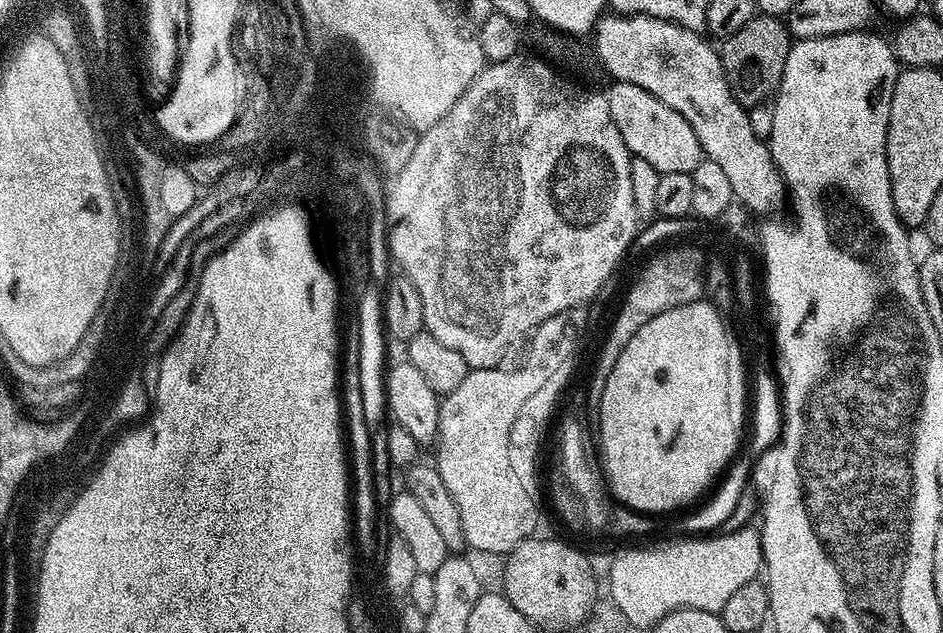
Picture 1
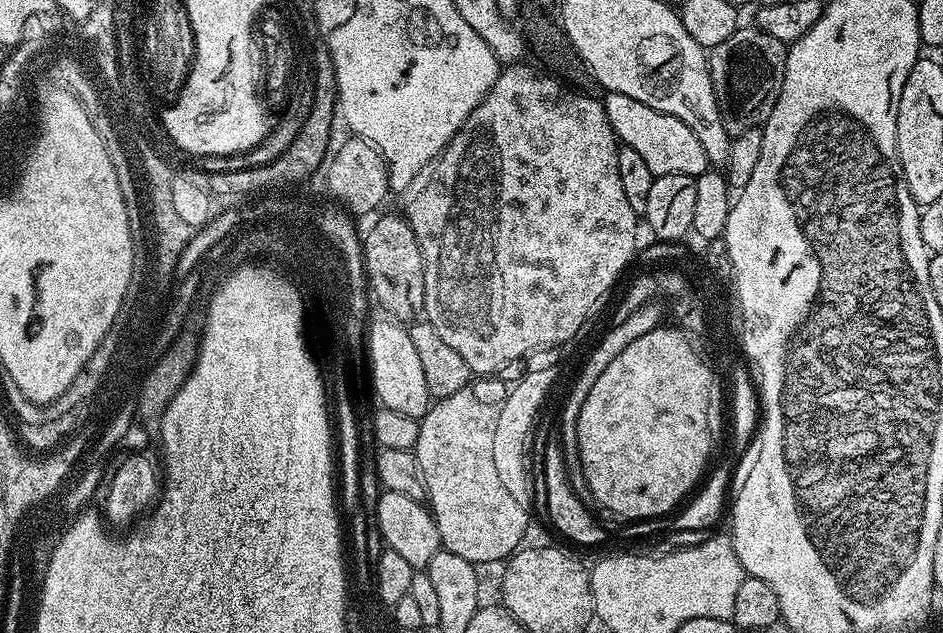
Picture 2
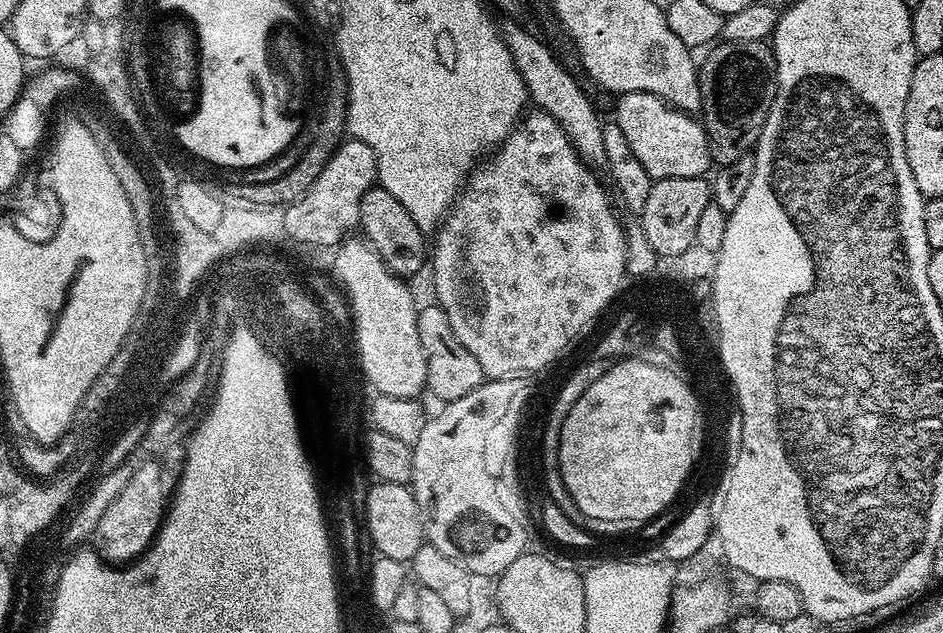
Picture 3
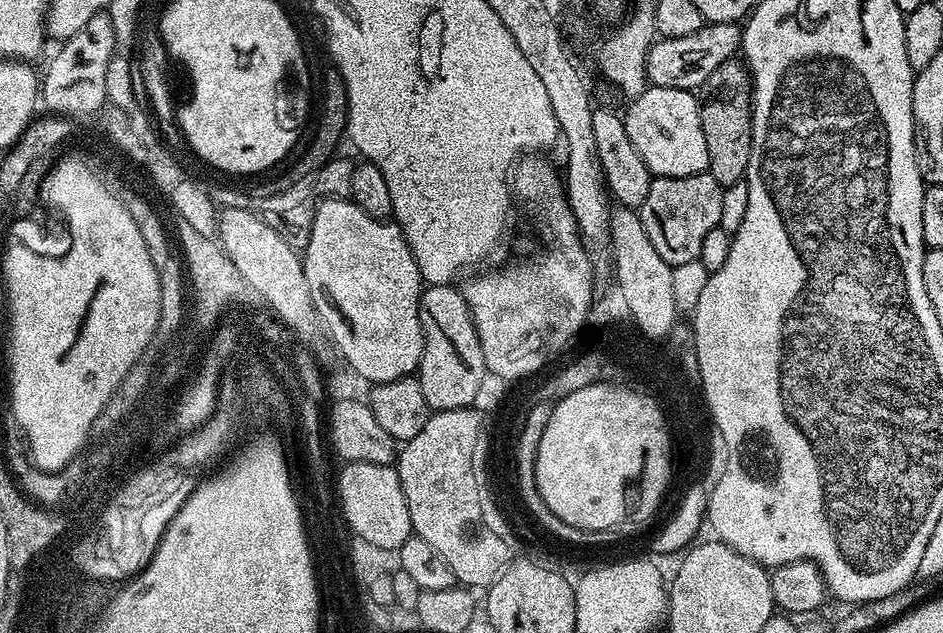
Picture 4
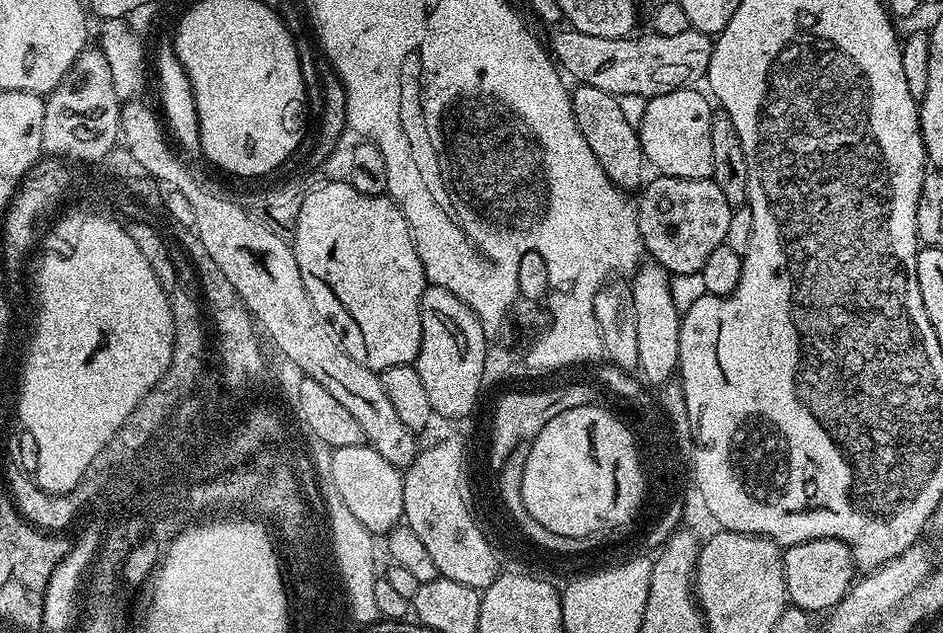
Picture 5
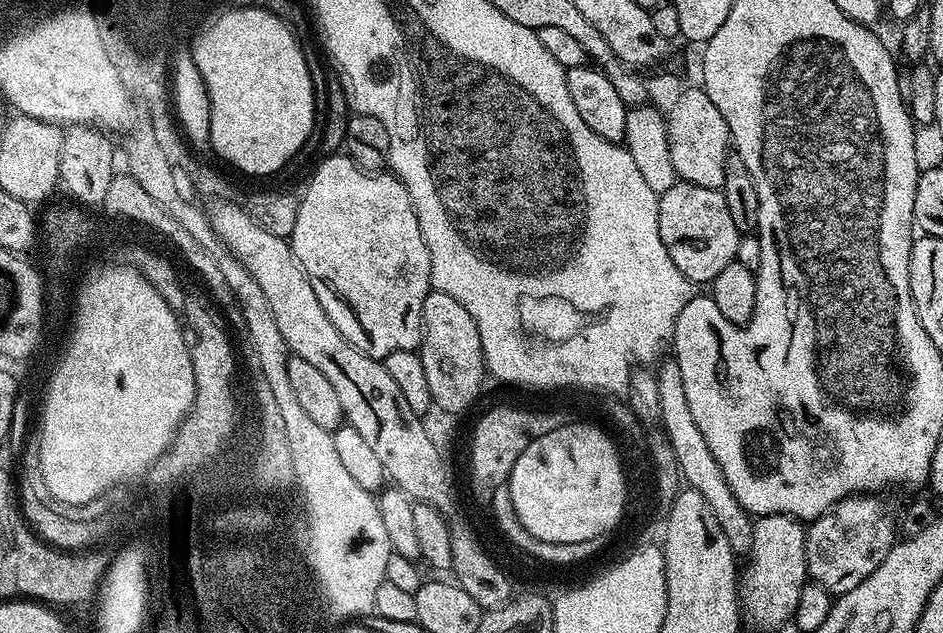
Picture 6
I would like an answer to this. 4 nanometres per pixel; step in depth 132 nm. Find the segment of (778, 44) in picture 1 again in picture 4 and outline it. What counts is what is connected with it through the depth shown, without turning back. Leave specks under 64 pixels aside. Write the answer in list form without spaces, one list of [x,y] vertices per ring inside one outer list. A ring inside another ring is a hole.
[[[736,58],[722,62],[722,66],[718,66],[714,70],[714,74],[710,74],[710,78],[706,78],[706,82],[700,85],[698,99],[700,102],[700,117],[702,118],[702,134],[706,134],[706,154],[708,155],[707,171],[714,178],[718,178],[718,182],[726,189],[734,182],[745,179],[748,171],[748,163],[750,162],[750,150],[752,149],[752,74],[748,71],[747,64]]]

